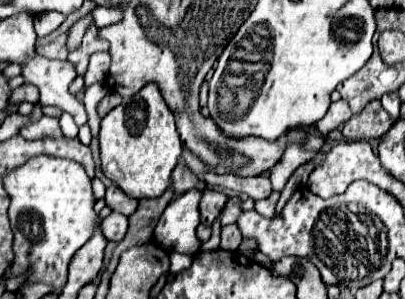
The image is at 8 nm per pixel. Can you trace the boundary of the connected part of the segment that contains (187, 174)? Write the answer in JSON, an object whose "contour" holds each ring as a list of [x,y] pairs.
{"contour":[[[183,165],[175,167],[171,177],[173,177],[175,195],[181,195],[181,193],[185,193],[185,191],[189,191],[189,189],[193,189],[193,187],[197,187],[197,189],[205,189],[205,181],[201,181],[195,173],[183,169]]]}

